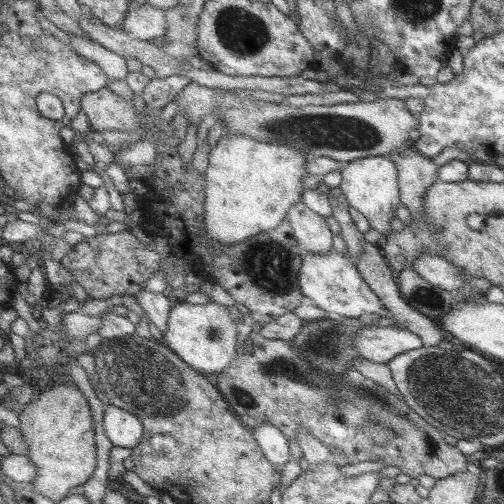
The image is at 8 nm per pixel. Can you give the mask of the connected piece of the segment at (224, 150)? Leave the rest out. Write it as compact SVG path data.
M250 136L222 137L207 171L205 220L210 236L233 245L280 227L294 205L303 202L308 158L286 144L266 144Z

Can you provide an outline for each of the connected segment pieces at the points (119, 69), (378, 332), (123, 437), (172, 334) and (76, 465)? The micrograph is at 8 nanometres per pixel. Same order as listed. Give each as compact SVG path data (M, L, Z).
M70 34L72 46L81 53L82 56L89 57L91 61L101 65L108 73L110 80L126 80L130 76L130 67L126 57L108 50L105 46L89 38L82 38L75 34Z
M370 323L353 342L362 358L389 364L397 356L422 348L425 345L423 338L410 329L399 329L398 326L377 326Z
M114 404L106 407L105 431L115 446L136 448L145 439L141 417Z
M216 301L206 304L178 303L172 309L169 331L163 339L183 361L202 374L221 374L237 358L240 331L230 308Z
M60 378L55 380L54 386L49 386L44 392L25 407L20 414L21 432L29 444L29 457L38 465L39 475L33 482L36 491L55 501L62 501L72 492L72 488L86 484L96 468L98 468L98 432L96 432L96 420L92 416L92 406L86 394L80 390L80 386L72 378Z

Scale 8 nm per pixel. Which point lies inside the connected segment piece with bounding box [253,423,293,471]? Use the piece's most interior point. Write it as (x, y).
(276, 444)

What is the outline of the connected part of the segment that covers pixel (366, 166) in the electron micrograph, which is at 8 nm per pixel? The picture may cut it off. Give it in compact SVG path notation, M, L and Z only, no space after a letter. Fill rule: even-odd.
M384 156L356 160L345 164L343 168L343 184L341 190L346 194L352 208L364 214L372 229L379 231L387 238L392 235L392 220L397 217L398 208L402 206L401 181L398 180L400 172L396 162Z

